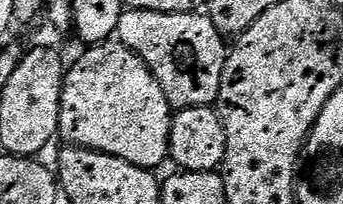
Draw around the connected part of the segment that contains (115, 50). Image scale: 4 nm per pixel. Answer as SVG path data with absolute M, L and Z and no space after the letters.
M106 41L85 49L66 70L61 94L59 135L62 140L65 138L66 144L89 147L123 161L131 161L131 165L157 169L161 162L169 159L169 138L174 114L174 108L167 101L149 66L119 41Z

